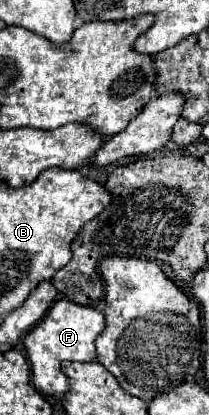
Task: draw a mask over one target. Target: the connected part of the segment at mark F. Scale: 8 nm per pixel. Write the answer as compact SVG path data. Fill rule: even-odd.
M58 299L50 307L46 317L40 323L36 323L24 337L24 349L30 363L32 385L40 393L48 393L48 395L66 393L68 379L62 373L60 363L62 361L94 361L96 359L94 339L102 333L102 329L104 329L104 315L100 311L86 305L76 305L70 299Z

